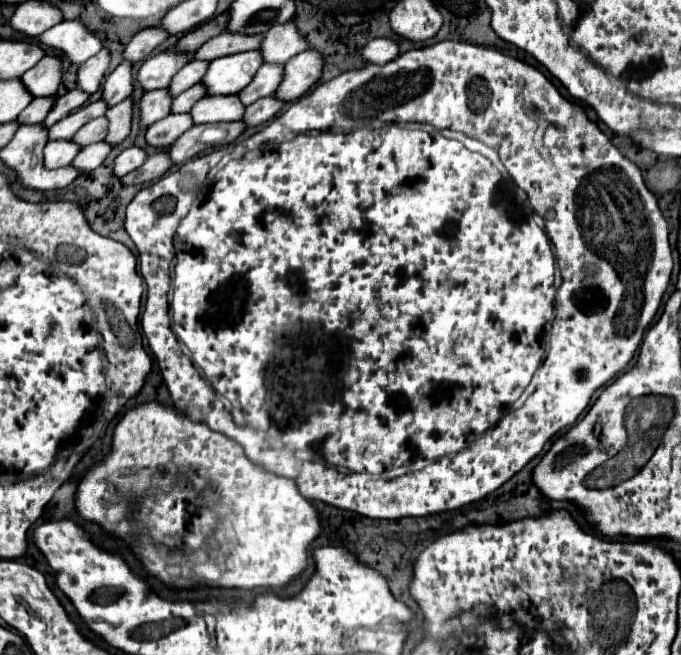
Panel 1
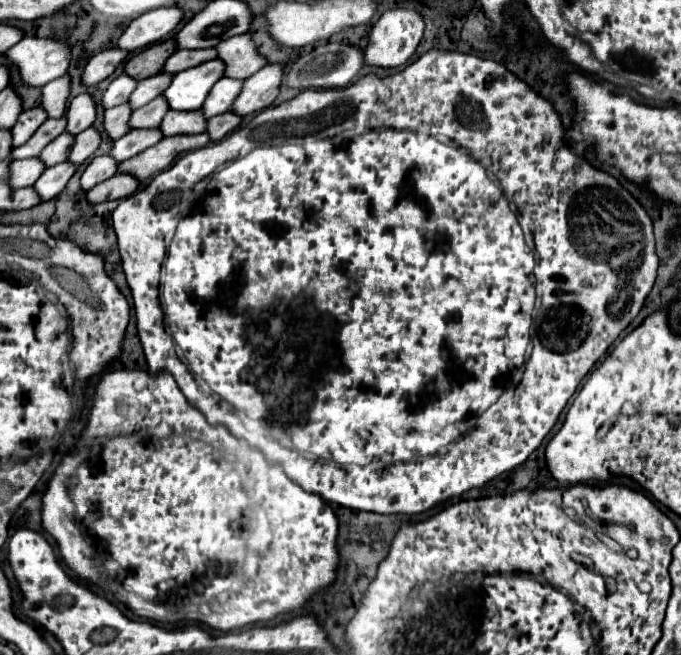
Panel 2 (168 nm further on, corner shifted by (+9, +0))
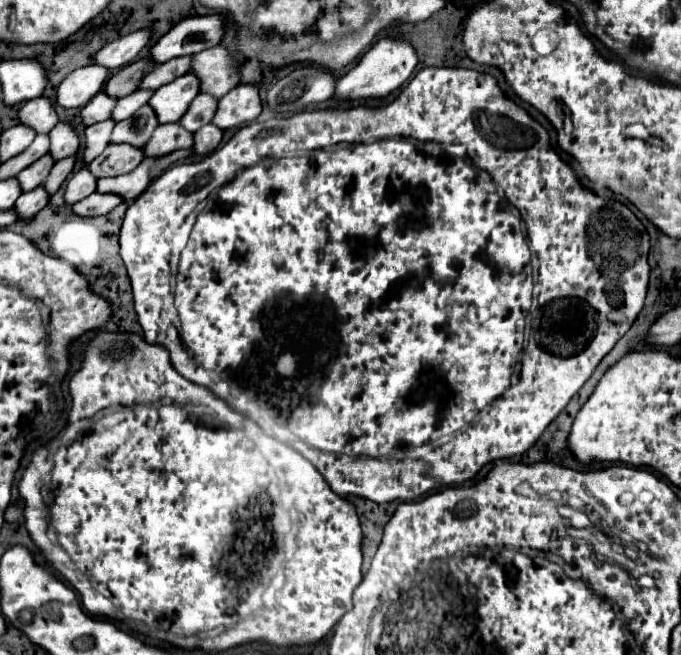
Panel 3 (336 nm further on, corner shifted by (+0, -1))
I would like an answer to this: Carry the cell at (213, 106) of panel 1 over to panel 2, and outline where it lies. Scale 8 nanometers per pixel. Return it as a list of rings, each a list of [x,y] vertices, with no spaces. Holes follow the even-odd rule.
[[[170,110],[160,124],[162,136],[178,136],[178,134],[200,134],[206,130],[206,118],[200,110],[194,112],[174,112]]]

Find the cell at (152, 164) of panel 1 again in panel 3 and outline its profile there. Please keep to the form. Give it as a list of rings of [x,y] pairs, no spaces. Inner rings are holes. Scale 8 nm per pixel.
[[[91,193],[89,197],[81,199],[79,203],[73,205],[73,213],[81,217],[95,217],[95,215],[107,215],[113,207],[123,203],[121,195],[111,195],[111,193]]]

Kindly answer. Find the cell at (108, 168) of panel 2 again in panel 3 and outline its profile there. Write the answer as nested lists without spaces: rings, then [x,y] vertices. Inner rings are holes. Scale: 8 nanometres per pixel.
[[[81,169],[77,173],[73,173],[67,179],[67,193],[65,193],[65,201],[67,203],[77,203],[81,199],[85,199],[87,195],[91,195],[97,189],[97,177],[89,171],[89,169]]]

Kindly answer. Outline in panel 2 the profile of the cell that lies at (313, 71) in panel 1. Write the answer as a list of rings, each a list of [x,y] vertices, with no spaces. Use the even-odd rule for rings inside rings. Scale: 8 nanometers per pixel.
[[[266,64],[262,70],[244,80],[242,92],[234,100],[230,112],[238,116],[250,116],[258,110],[268,108],[278,96],[284,70],[280,64]]]

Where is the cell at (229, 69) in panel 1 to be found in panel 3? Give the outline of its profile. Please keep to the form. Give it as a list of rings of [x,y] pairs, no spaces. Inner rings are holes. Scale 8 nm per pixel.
[[[187,73],[155,91],[149,105],[157,113],[159,123],[175,123],[179,121],[191,101],[201,93],[201,83],[195,75]]]

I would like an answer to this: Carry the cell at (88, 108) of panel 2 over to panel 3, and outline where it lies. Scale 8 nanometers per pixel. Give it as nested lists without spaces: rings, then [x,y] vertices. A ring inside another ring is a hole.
[[[61,121],[49,131],[49,135],[51,135],[51,151],[49,153],[55,159],[75,155],[79,151],[79,147],[81,147],[81,139],[79,139],[79,133],[77,133],[73,123]]]

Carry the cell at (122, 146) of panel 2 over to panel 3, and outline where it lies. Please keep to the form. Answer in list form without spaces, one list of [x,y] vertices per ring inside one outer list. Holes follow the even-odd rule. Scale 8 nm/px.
[[[113,143],[97,159],[89,163],[89,169],[97,177],[117,177],[135,169],[143,159],[143,147],[135,147],[129,143]]]

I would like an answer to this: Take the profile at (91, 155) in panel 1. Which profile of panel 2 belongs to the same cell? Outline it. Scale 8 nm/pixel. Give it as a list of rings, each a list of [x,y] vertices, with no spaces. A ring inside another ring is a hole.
[[[60,162],[52,168],[46,168],[38,178],[38,182],[34,182],[34,192],[38,194],[40,202],[56,198],[64,190],[66,182],[74,172],[76,172],[76,166],[70,162]]]

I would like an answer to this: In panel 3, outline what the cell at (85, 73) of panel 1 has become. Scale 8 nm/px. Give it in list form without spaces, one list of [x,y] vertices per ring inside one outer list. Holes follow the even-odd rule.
[[[47,97],[31,99],[19,109],[19,121],[33,127],[37,133],[49,133],[59,123],[55,103]]]

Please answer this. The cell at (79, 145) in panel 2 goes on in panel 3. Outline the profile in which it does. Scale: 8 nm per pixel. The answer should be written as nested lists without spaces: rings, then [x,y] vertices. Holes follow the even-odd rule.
[[[75,155],[65,157],[65,159],[59,159],[59,161],[55,163],[55,167],[51,169],[47,181],[45,181],[47,193],[55,193],[55,191],[63,185],[63,181],[71,175],[71,171],[75,169],[75,165],[77,165],[77,157],[75,157]]]

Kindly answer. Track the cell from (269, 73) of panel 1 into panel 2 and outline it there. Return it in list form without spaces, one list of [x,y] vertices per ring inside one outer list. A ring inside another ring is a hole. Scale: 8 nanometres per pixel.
[[[220,78],[214,88],[210,90],[210,98],[206,98],[206,102],[202,104],[200,112],[204,114],[204,118],[212,118],[218,114],[224,114],[230,110],[234,98],[240,94],[242,88],[242,80],[234,80],[234,78]]]

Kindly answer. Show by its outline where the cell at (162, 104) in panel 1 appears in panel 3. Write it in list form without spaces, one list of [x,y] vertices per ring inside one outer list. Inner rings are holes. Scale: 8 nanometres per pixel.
[[[107,119],[101,123],[95,123],[91,127],[87,127],[85,131],[85,149],[81,149],[81,157],[85,161],[93,161],[95,157],[99,157],[103,153],[103,149],[109,145],[111,139],[111,131],[115,127],[117,121]]]

